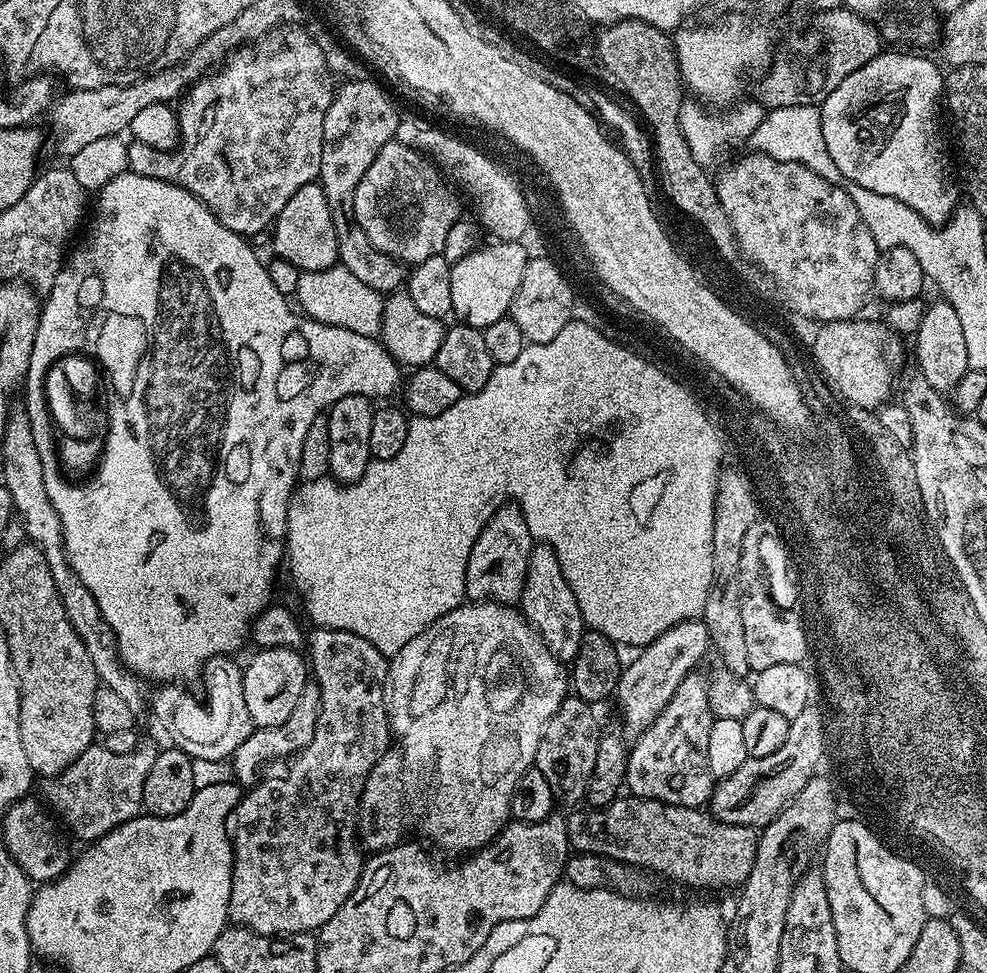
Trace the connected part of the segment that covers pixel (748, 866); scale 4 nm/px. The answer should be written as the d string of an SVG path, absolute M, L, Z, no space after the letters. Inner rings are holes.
M631 794L621 795L605 808L585 809L567 817L568 843L577 853L619 860L692 888L739 889L754 866L757 833L737 824L722 824L707 811Z

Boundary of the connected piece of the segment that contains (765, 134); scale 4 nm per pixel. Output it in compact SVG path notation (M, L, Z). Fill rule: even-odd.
M817 105L767 109L765 117L751 136L750 144L763 156L769 156L778 162L798 162L834 184L845 183L844 175L838 170L838 166L834 166L834 158L830 158L830 150L826 150L826 138L822 138L822 114Z

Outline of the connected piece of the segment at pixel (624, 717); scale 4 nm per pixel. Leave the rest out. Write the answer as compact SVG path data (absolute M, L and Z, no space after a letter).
M703 619L683 620L678 626L670 626L666 634L654 638L635 653L632 661L625 663L620 669L618 686L614 693L614 701L620 707L620 720L624 723L623 735L635 738L658 718L666 706L666 702L674 696L682 678L693 675L696 663L710 652L708 628Z

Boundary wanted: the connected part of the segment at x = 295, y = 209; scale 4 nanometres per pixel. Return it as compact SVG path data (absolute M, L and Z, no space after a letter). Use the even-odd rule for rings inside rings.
M318 182L302 186L276 216L272 232L272 248L277 257L293 264L301 272L317 272L337 267L338 238L330 206L326 202L324 187Z

